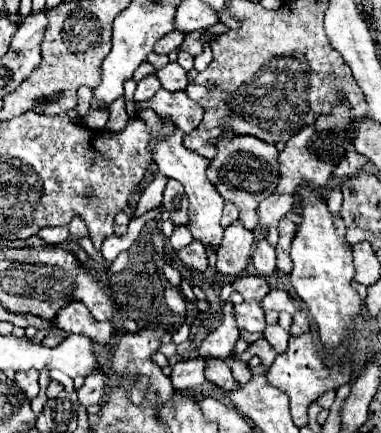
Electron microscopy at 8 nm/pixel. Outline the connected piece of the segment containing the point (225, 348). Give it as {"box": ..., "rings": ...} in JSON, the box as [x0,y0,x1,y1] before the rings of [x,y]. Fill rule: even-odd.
{"box":[198,302,239,360],"rings":[[[227,302],[223,308],[223,320],[219,328],[215,328],[198,348],[199,356],[215,356],[221,360],[227,360],[233,356],[233,346],[239,340],[239,328],[235,324],[235,318],[231,316],[233,304]]]}

